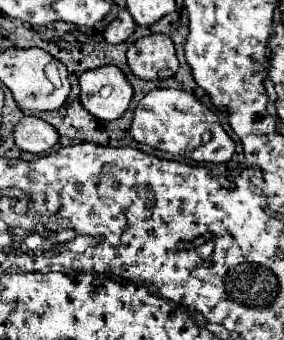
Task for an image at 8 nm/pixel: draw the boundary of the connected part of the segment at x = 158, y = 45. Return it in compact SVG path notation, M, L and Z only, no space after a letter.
M149 35L135 41L127 51L131 71L145 81L157 81L161 69L179 69L175 47L167 35Z

